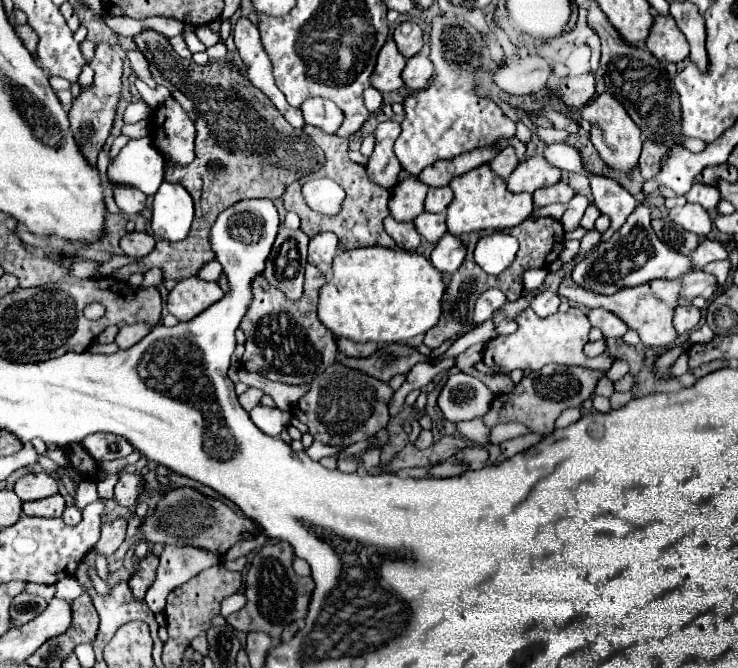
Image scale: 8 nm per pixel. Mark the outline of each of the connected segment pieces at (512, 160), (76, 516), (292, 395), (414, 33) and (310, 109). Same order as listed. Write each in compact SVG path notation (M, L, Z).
M506 148L504 152L500 152L500 154L490 162L490 168L492 168L498 176L502 176L502 178L508 178L508 176L514 172L516 166L518 166L518 158L516 158L516 152L514 152L512 148Z
M72 504L72 506L66 506L66 508L64 508L64 514L62 514L62 520L64 520L66 524L70 524L70 526L78 524L78 522L82 520L82 512L80 512L80 508L76 508L74 504Z
M230 368L230 378L232 378L234 382L240 380L240 382L244 382L244 384L248 384L248 386L256 386L256 388L260 388L262 392L270 394L270 396L274 398L274 402L276 402L278 408L290 408L290 406L294 406L296 400L302 396L302 392L308 390L308 386L296 388L296 386L276 384L276 382L268 380L266 376L260 376L258 372L252 374L252 372L244 370L244 368Z
M408 20L408 22L402 22L396 30L394 30L394 42L400 50L402 56L410 58L414 54L418 54L424 46L424 38L422 38L422 30L416 22Z
M310 98L300 106L300 110L304 114L306 124L316 126L326 134L336 134L336 130L344 122L344 114L340 112L340 108L336 108L336 104L324 98Z

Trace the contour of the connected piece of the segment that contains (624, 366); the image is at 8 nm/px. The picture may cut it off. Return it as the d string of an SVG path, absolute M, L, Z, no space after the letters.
M616 356L616 360L614 360L614 364L612 364L612 368L608 370L608 378L612 380L612 382L616 382L616 380L620 380L624 374L628 374L628 370L630 370L630 364L622 358L622 356Z

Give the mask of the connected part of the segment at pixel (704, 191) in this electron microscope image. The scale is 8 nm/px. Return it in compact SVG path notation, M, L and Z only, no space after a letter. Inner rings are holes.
M694 184L690 188L690 192L686 194L688 202L696 202L700 204L704 210L714 210L720 202L720 192L714 186L706 186L706 184Z

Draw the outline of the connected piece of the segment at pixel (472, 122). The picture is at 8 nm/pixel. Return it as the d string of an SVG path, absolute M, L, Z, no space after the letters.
M442 14L434 16L432 20L432 32L430 32L430 62L434 64L434 76L432 76L432 84L426 86L424 90L412 92L406 100L404 100L404 122L402 132L394 144L394 154L400 160L400 166L412 174L418 176L422 172L422 168L434 164L436 160L442 158L454 158L462 152L474 150L474 148L482 148L482 146L490 146L494 144L498 138L502 136L514 136L516 134L516 124L504 116L504 112L492 102L486 100L482 96L478 96L476 88L478 82L474 78L476 68L482 66L482 52L486 48L484 42L484 32L480 32L478 28L474 28L468 20L464 18L446 18Z

